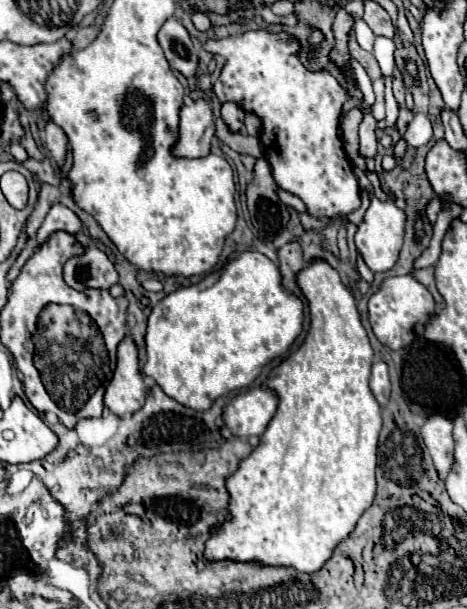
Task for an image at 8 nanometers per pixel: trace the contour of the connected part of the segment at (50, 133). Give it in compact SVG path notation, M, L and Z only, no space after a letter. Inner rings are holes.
M52 120L46 122L46 136L44 136L44 142L46 142L46 148L50 150L52 154L52 160L62 166L62 160L64 160L64 154L66 154L66 134L60 126L56 126Z

